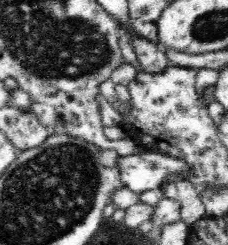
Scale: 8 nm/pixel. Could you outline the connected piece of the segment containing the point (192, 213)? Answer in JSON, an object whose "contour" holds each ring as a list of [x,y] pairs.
{"contour":[[[188,179],[170,181],[163,186],[164,196],[180,202],[181,220],[188,226],[206,216],[206,207],[199,192]]]}

